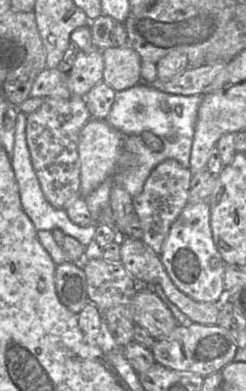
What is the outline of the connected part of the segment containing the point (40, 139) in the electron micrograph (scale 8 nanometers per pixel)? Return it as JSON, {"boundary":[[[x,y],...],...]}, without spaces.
{"boundary":[[[83,97],[45,98],[42,105],[27,115],[26,141],[33,169],[48,202],[64,209],[80,196],[78,141],[81,130],[92,119]]]}

